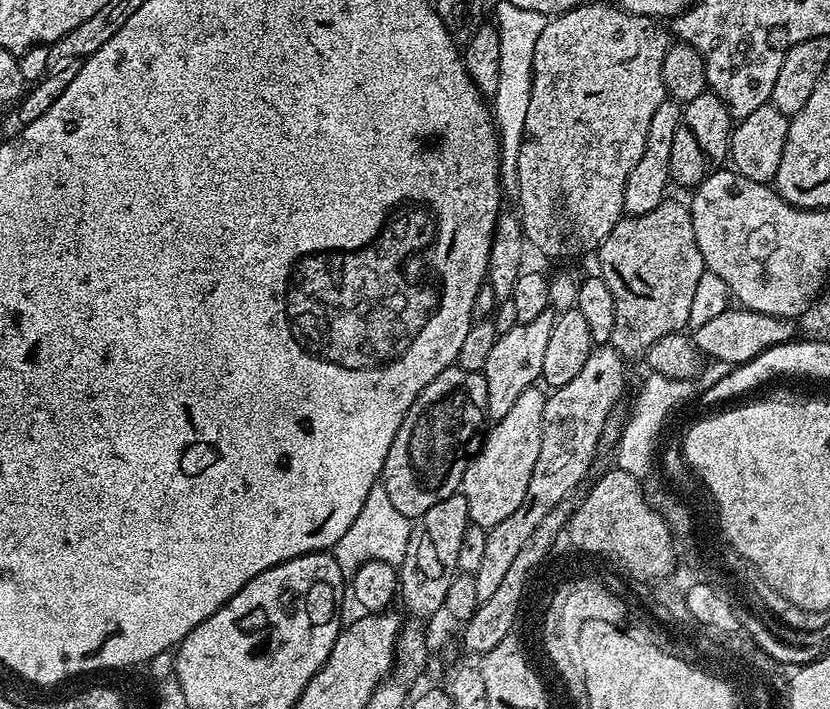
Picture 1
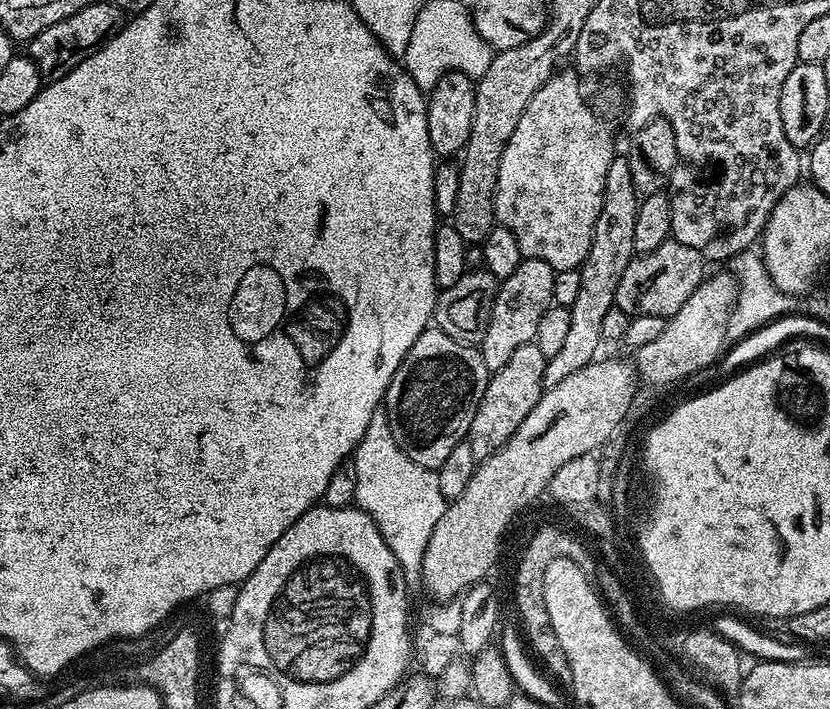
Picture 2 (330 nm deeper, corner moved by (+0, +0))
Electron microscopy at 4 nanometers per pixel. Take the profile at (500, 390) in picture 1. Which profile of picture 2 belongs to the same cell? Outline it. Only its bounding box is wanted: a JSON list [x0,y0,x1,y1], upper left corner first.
[478,258,556,373]

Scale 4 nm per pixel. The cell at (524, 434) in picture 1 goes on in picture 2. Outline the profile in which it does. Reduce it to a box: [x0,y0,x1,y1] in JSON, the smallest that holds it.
[467,343,548,461]

